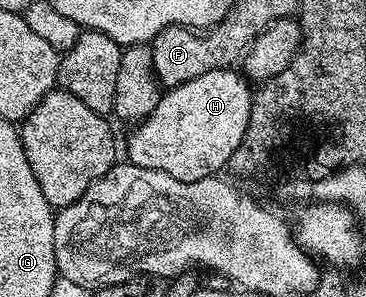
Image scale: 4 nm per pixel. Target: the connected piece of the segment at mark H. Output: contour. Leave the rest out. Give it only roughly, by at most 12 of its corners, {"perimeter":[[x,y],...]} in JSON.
{"perimeter":[[214,70],[160,93],[127,138],[130,165],[218,175],[253,86]]}

